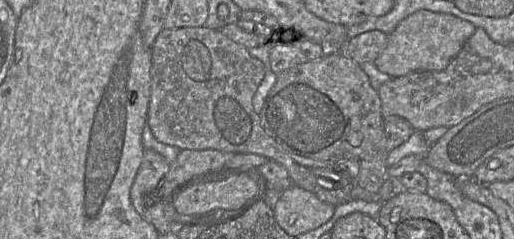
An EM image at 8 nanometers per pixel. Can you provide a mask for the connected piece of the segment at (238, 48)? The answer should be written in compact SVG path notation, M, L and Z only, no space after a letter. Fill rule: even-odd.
M203 26L163 29L152 47L151 93L147 113L147 123L152 134L157 141L180 150L214 149L235 154L262 155L283 165L288 171L292 185L314 193L320 200L335 207L349 201L352 179L346 175L343 177L343 173L335 169L336 164L294 154L265 132L252 104L253 96L264 74L265 66L259 59L252 57L245 46L230 40L219 30ZM325 172L334 173L340 178L336 189L320 184L320 181L324 182Z

